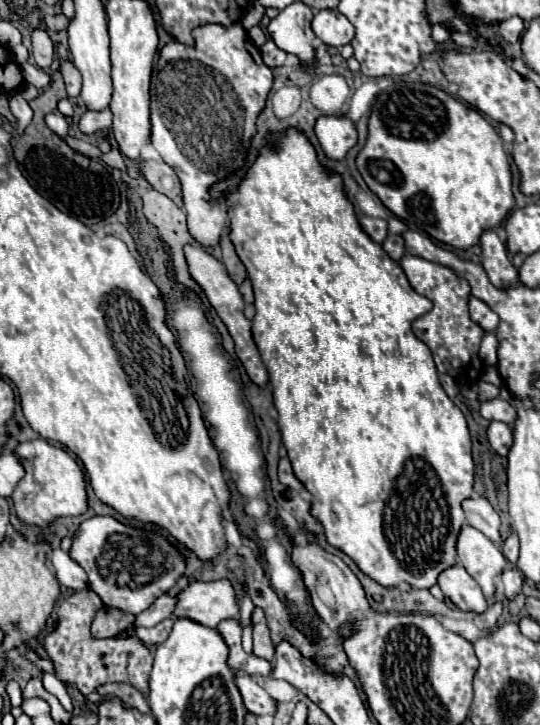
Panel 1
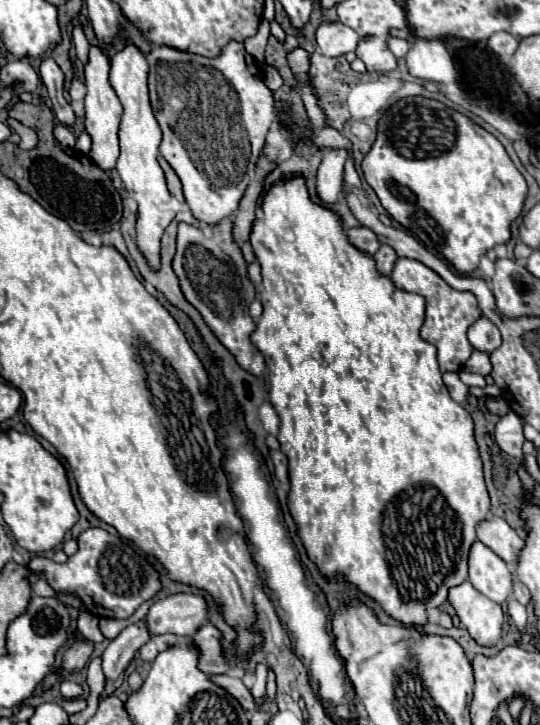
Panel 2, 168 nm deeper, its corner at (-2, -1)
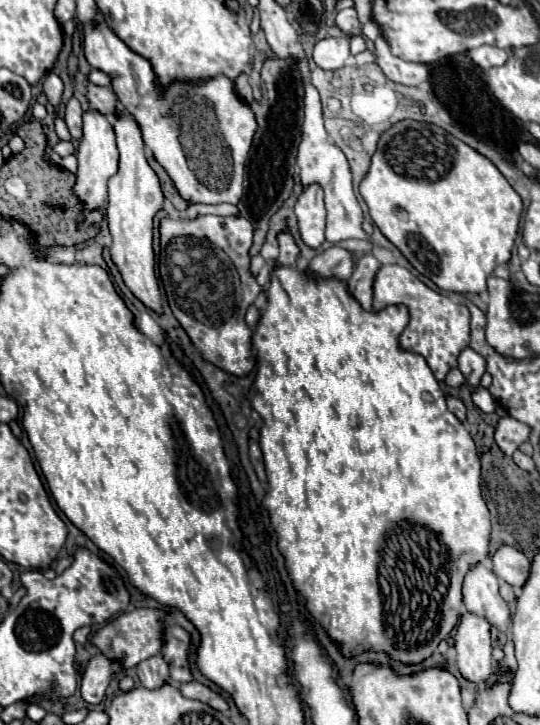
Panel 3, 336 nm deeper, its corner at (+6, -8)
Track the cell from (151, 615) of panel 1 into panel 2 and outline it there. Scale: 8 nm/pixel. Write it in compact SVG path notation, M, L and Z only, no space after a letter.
M145 620L127 626L117 638L109 642L103 652L103 674L107 680L117 680L123 670L133 660L135 652L149 640L149 630L145 630Z

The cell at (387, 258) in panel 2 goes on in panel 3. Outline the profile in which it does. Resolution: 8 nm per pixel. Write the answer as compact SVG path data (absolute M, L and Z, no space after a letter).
M371 253L361 255L353 275L347 281L351 295L361 303L363 309L373 307L373 281L375 281L379 267L381 267L381 263Z

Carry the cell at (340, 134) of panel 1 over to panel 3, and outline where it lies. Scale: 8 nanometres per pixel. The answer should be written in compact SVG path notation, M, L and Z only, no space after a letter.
M309 185L297 197L295 215L299 219L301 239L309 247L319 247L325 241L325 203L319 185Z

